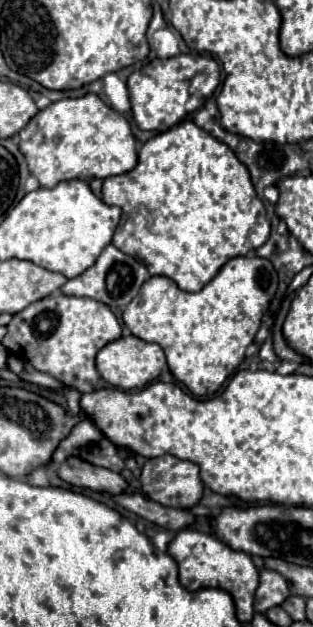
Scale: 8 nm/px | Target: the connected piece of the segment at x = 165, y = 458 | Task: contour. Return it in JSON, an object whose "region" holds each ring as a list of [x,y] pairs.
{"region":[[[162,455],[162,457],[154,457],[148,459],[142,467],[142,489],[144,495],[150,497],[152,501],[158,501],[162,505],[168,507],[178,507],[178,509],[188,509],[192,505],[196,505],[202,497],[202,479],[200,479],[200,467],[192,461],[182,461],[174,455]]]}

